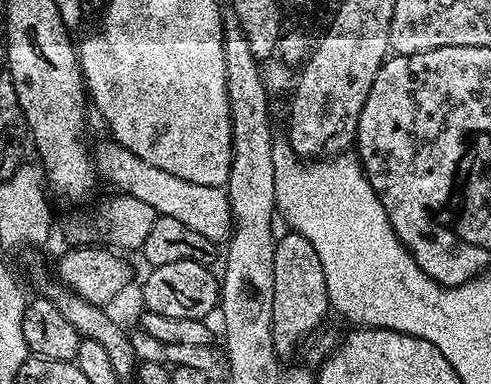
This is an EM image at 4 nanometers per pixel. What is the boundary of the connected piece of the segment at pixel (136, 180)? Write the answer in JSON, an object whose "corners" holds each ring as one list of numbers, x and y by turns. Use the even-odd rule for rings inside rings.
{"corners":[[106,138,97,149,92,149,91,155,100,179,110,180,118,193,147,202,158,216,183,222,183,226,203,234,203,238,212,244,221,246,228,241,233,230,233,211,229,205,229,193,224,187,199,186,195,182,187,182,171,174,167,168,156,168,140,160,112,138]]}

